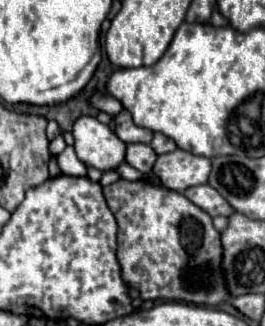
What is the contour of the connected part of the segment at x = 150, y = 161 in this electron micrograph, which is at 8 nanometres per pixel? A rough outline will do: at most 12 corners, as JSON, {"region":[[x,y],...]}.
{"region":[[129,143],[125,163],[149,173],[157,161],[149,145]]}

